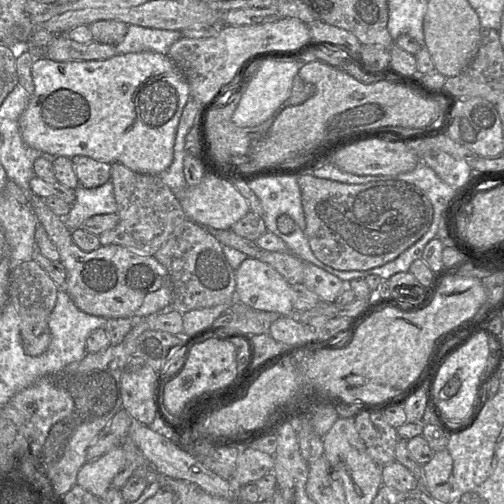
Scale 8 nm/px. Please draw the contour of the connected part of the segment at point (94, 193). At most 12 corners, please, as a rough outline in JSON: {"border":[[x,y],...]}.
{"border":[[111,180],[96,188],[77,187],[70,230],[94,215],[117,212]]}

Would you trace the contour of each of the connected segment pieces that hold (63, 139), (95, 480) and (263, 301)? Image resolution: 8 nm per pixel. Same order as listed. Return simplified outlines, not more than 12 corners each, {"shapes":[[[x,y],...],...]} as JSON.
{"shapes":[[[168,55],[39,57],[27,146],[159,175],[191,92]],[[120,445],[78,471],[76,482],[102,498],[125,463]],[[247,257],[235,270],[237,301],[293,314],[291,285]]]}

